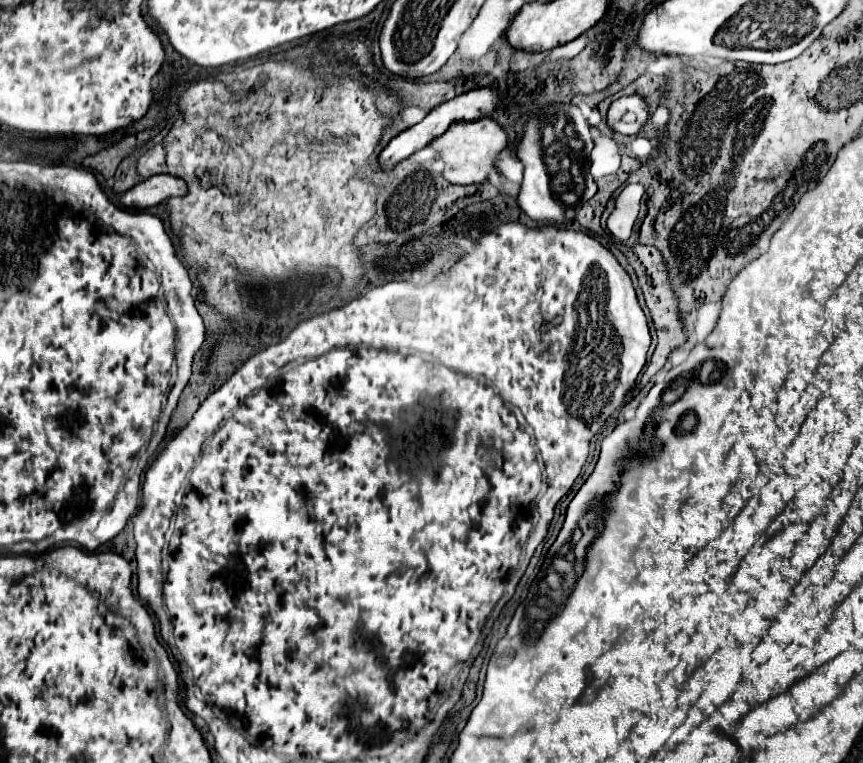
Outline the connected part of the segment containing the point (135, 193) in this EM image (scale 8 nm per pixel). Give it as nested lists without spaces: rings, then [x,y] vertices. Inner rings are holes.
[[[153,175],[133,189],[123,193],[121,203],[133,211],[141,211],[167,201],[167,197],[183,197],[187,193],[187,183],[173,175]]]

